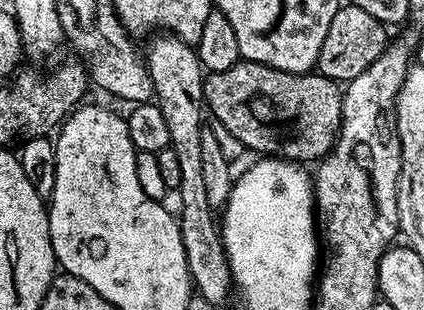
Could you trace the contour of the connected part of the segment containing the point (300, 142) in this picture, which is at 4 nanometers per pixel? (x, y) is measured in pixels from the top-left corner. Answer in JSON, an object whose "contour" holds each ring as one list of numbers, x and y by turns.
{"contour":[[238,60,235,66,231,66,231,70,223,70,222,72,211,72,206,75,205,78,205,107,207,109,208,115,212,117,214,121,222,123,235,137,239,138,239,141,243,142,243,146,250,152,261,152,257,154,264,154,269,158,281,158,284,157,286,160,292,160,294,162,306,162,305,160,313,160,312,162,320,161,322,156,328,156,329,152,333,148,333,143,337,140,337,134,341,131,341,97,343,95,342,89,339,87,338,81,329,80,326,76,318,74,316,71,312,72,284,72,283,70,277,70,271,66,265,66,259,62,251,62,250,60]]}

